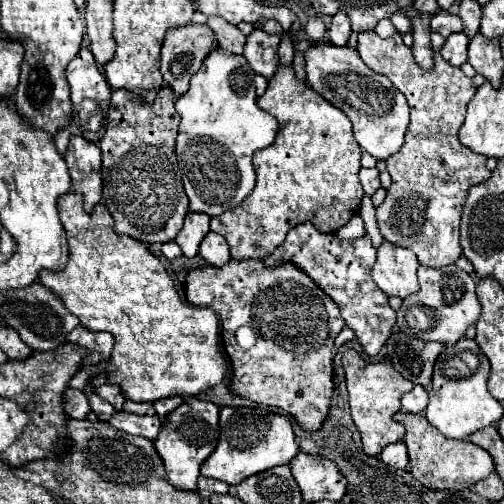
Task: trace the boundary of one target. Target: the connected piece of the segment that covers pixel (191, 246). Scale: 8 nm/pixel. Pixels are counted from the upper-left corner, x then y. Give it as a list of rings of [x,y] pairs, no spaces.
[[[188,212],[184,220],[184,228],[178,232],[176,242],[182,248],[182,254],[186,258],[192,258],[198,254],[198,246],[202,238],[210,232],[210,216],[208,214],[196,214]]]

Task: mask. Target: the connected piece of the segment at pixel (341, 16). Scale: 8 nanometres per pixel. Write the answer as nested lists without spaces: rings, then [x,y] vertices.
[[[338,12],[332,16],[332,22],[330,22],[330,28],[328,28],[328,36],[330,36],[330,42],[334,46],[344,46],[350,38],[350,20],[344,12]]]

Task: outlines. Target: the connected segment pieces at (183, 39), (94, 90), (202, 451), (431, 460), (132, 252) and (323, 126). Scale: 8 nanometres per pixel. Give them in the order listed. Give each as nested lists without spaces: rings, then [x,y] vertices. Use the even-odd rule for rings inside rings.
[[[184,24],[184,26],[170,28],[168,34],[166,34],[166,40],[162,44],[162,66],[160,66],[160,72],[164,76],[164,86],[170,86],[176,92],[176,96],[184,94],[188,90],[190,76],[196,70],[200,70],[202,60],[214,48],[218,48],[216,34],[206,24]]]
[[[82,46],[76,58],[70,60],[66,66],[66,78],[70,84],[70,98],[76,108],[80,108],[82,100],[90,98],[100,106],[100,112],[106,114],[112,90],[88,48]]]
[[[190,398],[180,408],[176,408],[168,418],[164,418],[162,432],[158,434],[154,446],[164,462],[168,482],[178,490],[196,490],[196,480],[200,476],[200,466],[208,460],[208,456],[218,446],[218,412],[220,408],[212,402],[202,402],[198,398]]]
[[[398,412],[394,416],[396,422],[400,422],[406,428],[404,442],[408,446],[410,456],[410,472],[412,476],[432,490],[464,490],[476,484],[478,480],[486,478],[494,470],[492,456],[468,442],[468,440],[450,440],[446,438],[438,428],[428,424],[428,420],[422,414],[410,414],[410,412]]]
[[[68,192],[58,200],[58,210],[70,244],[70,260],[62,272],[40,272],[40,282],[62,298],[82,326],[114,336],[106,380],[118,384],[126,400],[132,402],[154,402],[176,394],[182,398],[198,396],[200,392],[222,384],[228,374],[228,364],[222,358],[218,344],[216,314],[210,308],[198,308],[184,302],[162,262],[138,240],[114,232],[114,218],[104,204],[96,204],[94,212],[88,214],[84,212],[84,198],[76,192]]]
[[[278,64],[276,70],[276,76],[268,80],[266,92],[258,98],[258,106],[278,120],[280,132],[268,148],[254,152],[256,188],[244,200],[244,204],[212,218],[212,232],[226,238],[230,256],[236,260],[264,258],[272,254],[274,248],[284,242],[288,230],[304,222],[312,222],[322,232],[338,232],[360,210],[360,202],[364,198],[364,188],[360,188],[358,180],[362,152],[352,136],[352,122],[348,116],[344,116],[344,112],[340,112],[336,106],[328,104],[328,100],[314,92],[306,82],[298,80],[294,66]]]

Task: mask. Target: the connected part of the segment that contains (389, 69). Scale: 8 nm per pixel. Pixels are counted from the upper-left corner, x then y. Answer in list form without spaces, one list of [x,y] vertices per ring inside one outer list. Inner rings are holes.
[[[360,32],[358,40],[358,54],[378,74],[384,74],[390,78],[390,82],[406,96],[410,104],[410,124],[406,130],[406,142],[404,146],[392,154],[386,164],[388,172],[392,176],[392,186],[388,188],[386,200],[376,208],[376,220],[380,226],[380,232],[384,240],[388,240],[394,246],[404,246],[410,248],[418,262],[424,266],[446,266],[454,264],[462,252],[460,252],[460,216],[468,198],[468,190],[474,184],[480,184],[492,176],[492,172],[486,168],[486,156],[468,150],[460,140],[458,140],[458,128],[461,127],[470,98],[474,96],[476,88],[468,76],[462,74],[460,68],[450,66],[442,56],[440,48],[444,44],[444,36],[432,32],[432,52],[434,52],[434,66],[430,70],[424,70],[416,64],[412,50],[402,42],[402,34],[396,32],[390,38],[380,38],[376,32]]]

